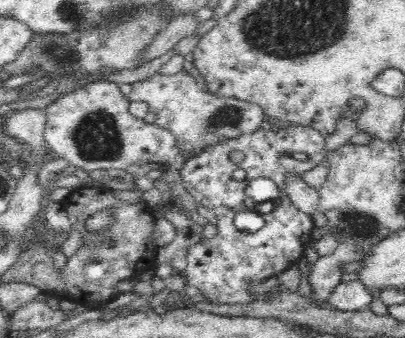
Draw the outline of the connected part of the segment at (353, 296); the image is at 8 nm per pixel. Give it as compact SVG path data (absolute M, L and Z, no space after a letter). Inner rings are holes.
M360 280L340 282L330 294L328 302L337 310L355 312L369 308L372 293Z

